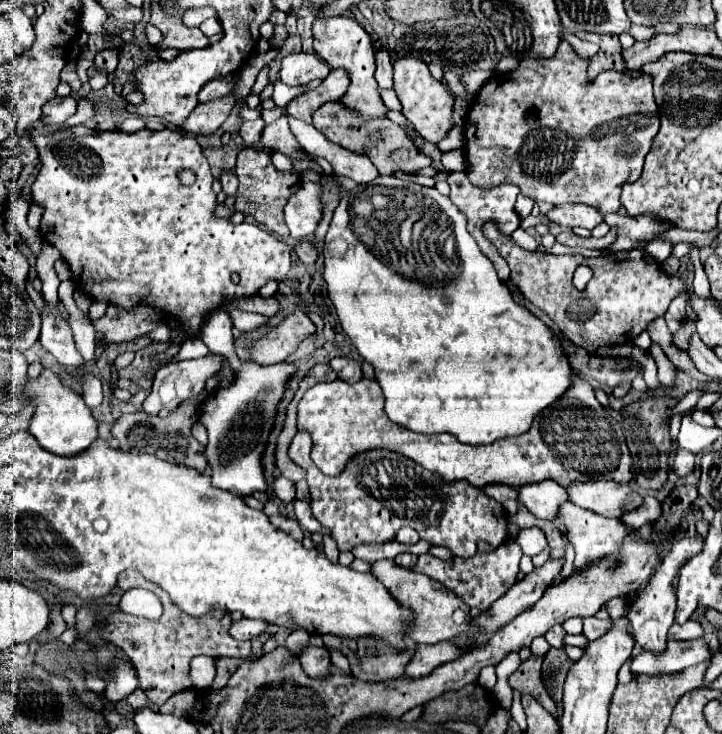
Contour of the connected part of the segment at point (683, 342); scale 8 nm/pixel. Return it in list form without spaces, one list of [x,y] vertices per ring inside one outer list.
[[[684,322],[684,326],[672,336],[672,344],[674,344],[676,348],[680,348],[680,350],[688,350],[688,346],[690,346],[690,338],[694,336],[694,332],[696,332],[696,328],[690,326],[688,322]]]

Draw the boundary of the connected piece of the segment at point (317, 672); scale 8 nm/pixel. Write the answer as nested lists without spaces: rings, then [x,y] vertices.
[[[312,644],[306,646],[304,654],[300,656],[300,664],[304,668],[304,672],[310,678],[326,678],[330,676],[330,654],[324,648],[316,648]]]

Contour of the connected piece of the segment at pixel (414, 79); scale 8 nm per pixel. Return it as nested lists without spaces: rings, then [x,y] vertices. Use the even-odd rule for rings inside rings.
[[[396,56],[394,58],[394,90],[402,104],[402,114],[414,124],[416,132],[432,144],[438,144],[448,130],[452,128],[452,102],[454,98],[444,90],[444,86],[432,78],[428,66],[412,56]]]

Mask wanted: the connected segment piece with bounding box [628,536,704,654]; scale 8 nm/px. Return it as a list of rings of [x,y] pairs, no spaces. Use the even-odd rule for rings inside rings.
[[[694,536],[694,538],[680,538],[676,542],[676,546],[672,546],[670,554],[664,558],[664,562],[656,568],[656,572],[652,574],[650,582],[646,584],[644,590],[640,590],[640,596],[638,600],[630,606],[630,614],[628,614],[628,620],[630,620],[630,626],[632,626],[632,632],[634,632],[634,638],[636,642],[652,652],[652,654],[662,654],[666,650],[666,644],[668,644],[668,628],[674,624],[674,612],[676,612],[676,596],[672,592],[672,578],[674,574],[680,570],[680,566],[692,558],[694,554],[698,554],[702,550],[702,542],[704,538],[700,536]]]

